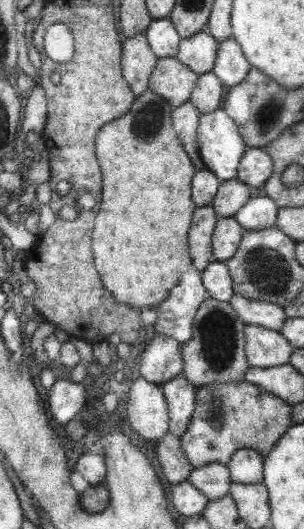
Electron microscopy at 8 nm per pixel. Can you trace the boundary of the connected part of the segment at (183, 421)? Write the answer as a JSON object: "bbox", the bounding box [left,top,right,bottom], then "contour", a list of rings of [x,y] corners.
{"bbox":[162,374,198,435],"contour":[[[182,374],[164,383],[162,388],[170,411],[169,432],[172,435],[184,435],[198,405],[198,389]]]}

